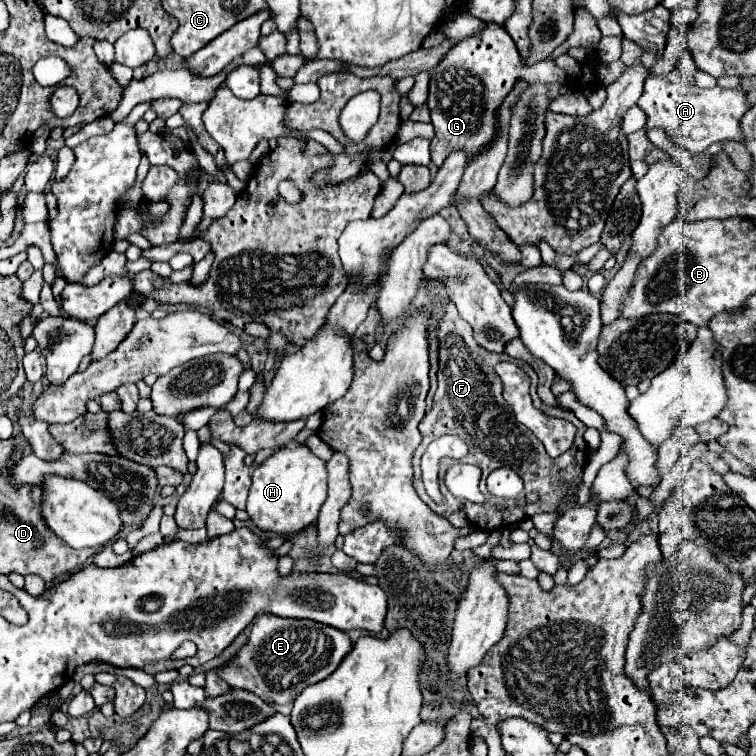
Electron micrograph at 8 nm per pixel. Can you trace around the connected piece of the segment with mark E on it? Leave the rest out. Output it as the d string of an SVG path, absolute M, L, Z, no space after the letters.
M262 614L252 626L248 642L242 644L228 662L220 664L224 666L220 678L230 682L232 688L254 692L264 702L270 702L280 714L290 714L294 698L306 686L328 678L352 648L350 644L348 634L332 626Z

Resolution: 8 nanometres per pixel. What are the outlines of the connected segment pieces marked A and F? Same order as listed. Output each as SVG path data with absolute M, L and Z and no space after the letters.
M674 68L670 74L648 76L638 106L646 114L646 132L652 128L660 128L690 154L700 154L710 144L720 140L742 142L740 118L748 110L744 90L726 90L720 86L698 88L694 84L688 84L678 68Z
M450 300L446 304L442 304L442 308L444 308L444 316L442 316L440 326L438 326L438 390L434 394L432 410L420 422L422 442L412 458L414 488L416 488L418 496L440 516L448 516L456 510L464 510L470 524L474 528L486 530L486 532L514 526L516 522L522 520L522 514L532 516L538 510L540 502L526 504L524 500L520 500L518 506L514 510L508 510L506 516L488 516L488 514L484 516L484 508L478 508L478 504L474 504L474 502L462 502L460 498L454 498L450 492L448 492L448 498L444 504L434 504L428 498L428 494L424 492L420 468L422 455L430 442L442 434L456 434L468 444L468 454L462 458L462 462L478 466L482 470L484 478L494 468L510 466L512 470L516 470L524 478L528 492L538 492L542 502L558 502L560 498L556 498L556 496L560 496L560 484L556 484L556 480L564 482L564 480L582 478L580 466L584 468L588 462L588 458L586 458L588 446L582 438L582 432L586 430L586 426L574 416L574 412L562 410L564 412L562 416L566 420L570 420L574 426L578 426L578 432L576 432L572 448L568 452L564 452L560 456L560 460L552 460L546 454L544 444L526 426L516 422L516 418L512 416L512 408L502 398L500 378L494 372L494 366L500 362L500 354L490 354L488 350L482 350L482 346L476 344L476 340L472 338L472 330L468 330L468 322L464 322L464 318L460 318L456 306Z

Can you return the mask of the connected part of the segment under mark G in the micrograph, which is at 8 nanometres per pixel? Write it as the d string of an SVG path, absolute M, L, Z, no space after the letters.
M484 22L478 34L462 38L448 50L448 54L430 70L430 96L428 106L432 110L432 124L436 138L430 146L432 162L440 166L450 150L464 148L472 158L478 154L496 134L496 110L506 94L514 88L516 78L524 76L520 54L512 38L502 24Z

